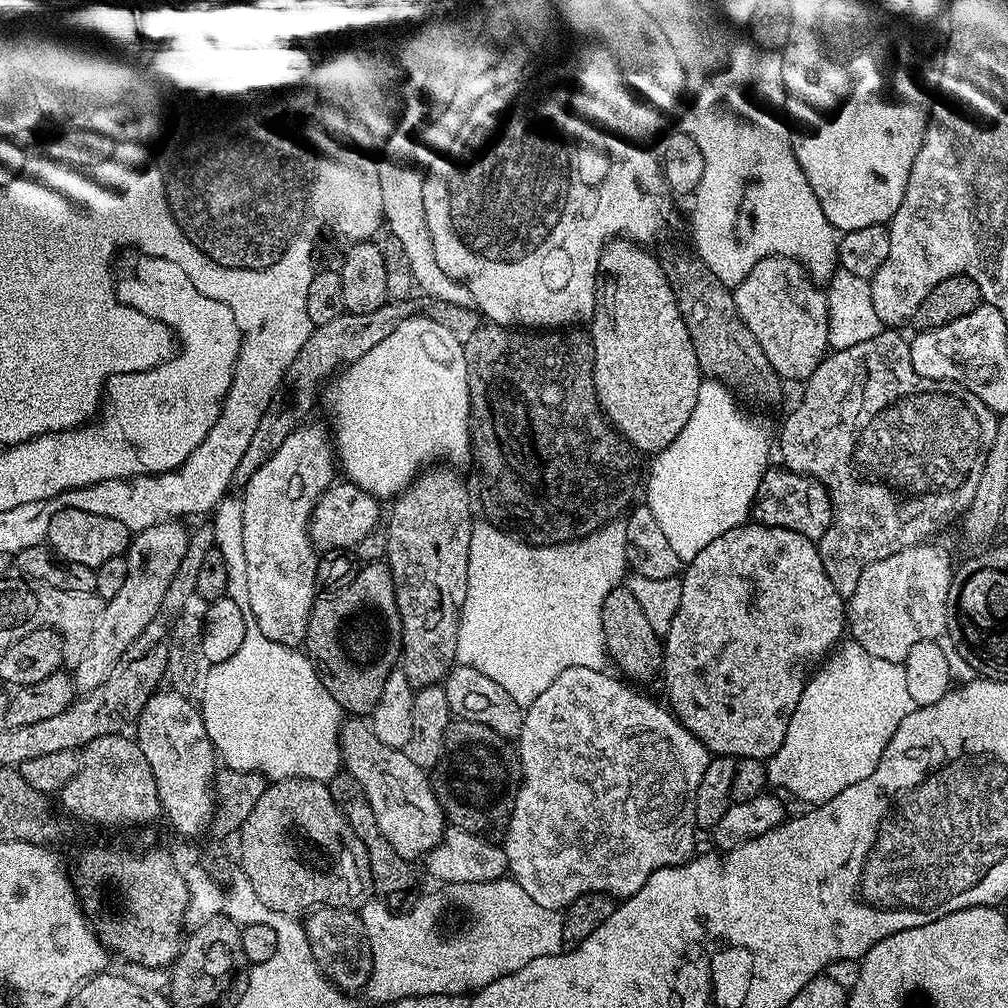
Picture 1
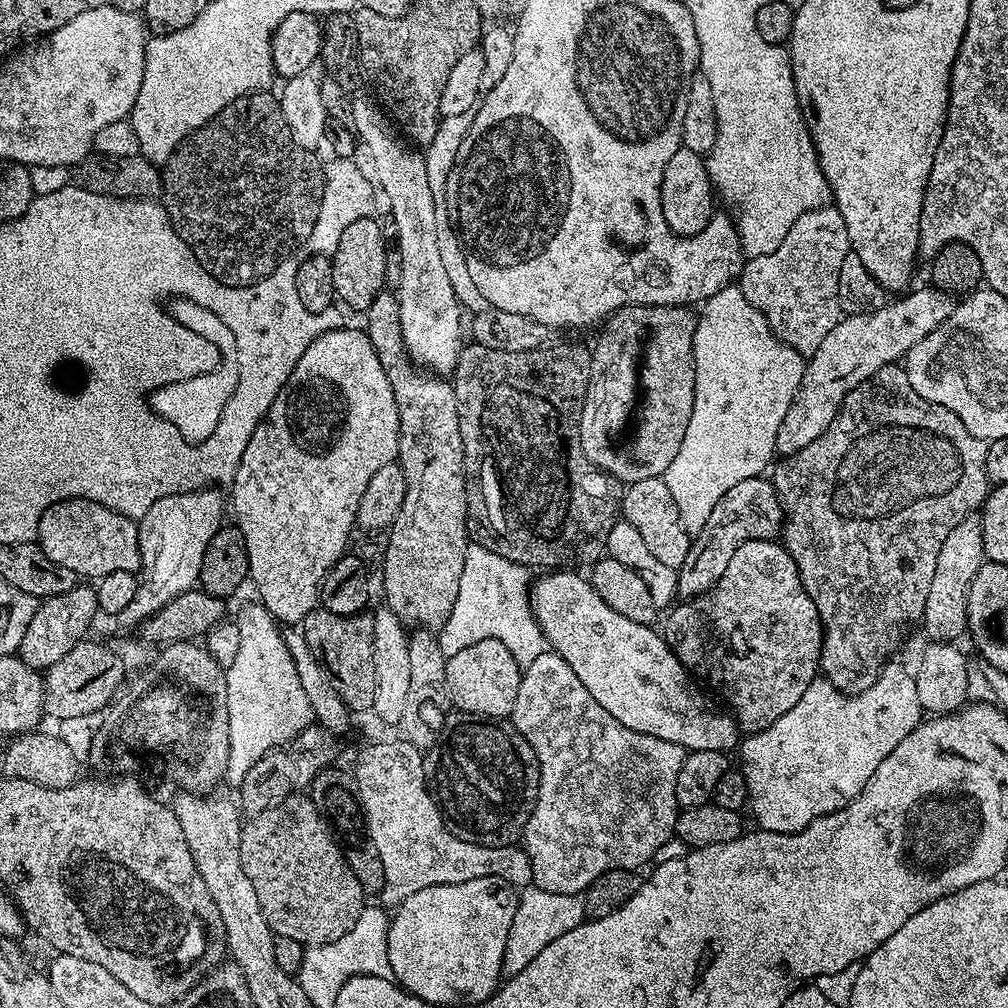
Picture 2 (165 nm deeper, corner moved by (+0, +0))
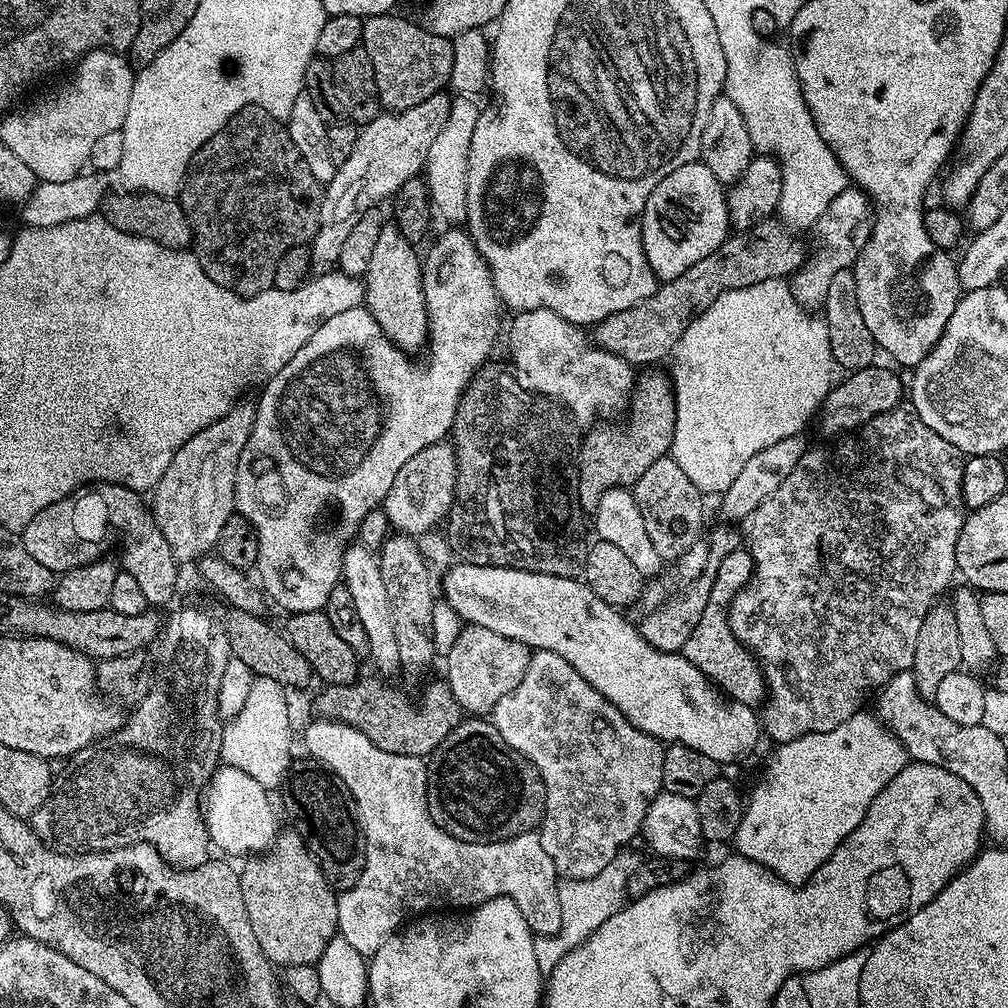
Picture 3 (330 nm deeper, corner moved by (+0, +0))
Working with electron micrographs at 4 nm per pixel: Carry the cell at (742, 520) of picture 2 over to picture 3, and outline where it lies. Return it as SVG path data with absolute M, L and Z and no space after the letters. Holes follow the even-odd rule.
M724 527L728 528L716 528L712 532L712 537L707 537L708 567L689 583L692 585L680 597L670 597L657 612L652 612L644 621L639 621L638 627L642 638L646 638L646 642L650 642L650 646L654 646L659 652L683 653L686 646L686 638L690 638L690 634L694 634L694 626L698 626L698 618L710 598L712 580L716 577L715 569L722 562L722 558L726 558L726 554L730 554L734 549L741 547L741 537L739 540L736 537L735 530L732 529L735 527Z

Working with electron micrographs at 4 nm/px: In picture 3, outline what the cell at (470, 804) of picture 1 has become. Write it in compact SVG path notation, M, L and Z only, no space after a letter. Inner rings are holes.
M464 718L461 719L458 726L454 726L454 730L450 730L450 734L446 734L446 738L442 738L442 742L436 748L430 757L430 780L428 785L428 809L434 818L434 822L442 830L446 830L454 838L465 840L466 842L487 842L489 840L509 840L515 836L521 836L527 832L536 832L540 823L544 820L544 811L546 810L546 786L542 782L542 774L538 774L536 767L528 761L525 756L518 754L518 750L514 750L514 746L510 746L510 742L506 742L506 738L502 738L502 734L498 734L498 730L493 726L491 719L488 718Z

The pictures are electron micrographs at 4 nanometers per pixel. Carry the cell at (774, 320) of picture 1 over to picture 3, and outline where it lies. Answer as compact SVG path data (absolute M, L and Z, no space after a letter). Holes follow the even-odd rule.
M855 186L845 188L830 206L826 206L826 212L814 226L816 232L816 244L820 249L807 257L804 264L790 276L790 287L794 298L802 307L816 310L823 305L826 298L826 290L830 287L830 280L838 270L851 269L860 257L860 251L866 246L866 242L872 233L874 223L874 205L868 199L867 194Z

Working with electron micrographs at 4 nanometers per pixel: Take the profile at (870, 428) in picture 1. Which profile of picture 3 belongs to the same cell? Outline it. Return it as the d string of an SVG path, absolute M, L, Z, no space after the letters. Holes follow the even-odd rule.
M908 406L878 414L860 427L855 435L841 435L829 444L832 444L829 448L809 447L798 466L790 470L786 482L782 482L782 486L778 486L778 490L770 494L770 498L766 498L758 510L752 512L746 524L746 550L752 555L754 582L749 582L728 607L728 625L734 638L738 638L738 642L756 657L760 671L764 673L766 703L762 708L762 732L767 739L769 736L776 740L777 745L802 738L806 734L834 730L851 716L857 715L860 692L867 688L879 689L887 684L890 677L909 671L914 662L914 646L918 646L918 630L922 630L922 622L926 622L932 605L943 597L940 595L944 591L949 591L948 583L952 575L955 577L958 572L956 547L966 515L963 498L963 468L966 460L953 444L946 442L942 434L934 434L934 430L930 430L930 426L926 426L926 422L922 422L922 418L918 418L918 414Z

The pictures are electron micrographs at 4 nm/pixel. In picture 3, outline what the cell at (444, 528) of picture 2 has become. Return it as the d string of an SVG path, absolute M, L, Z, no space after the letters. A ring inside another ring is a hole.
M385 223L378 243L374 245L374 255L370 266L362 277L364 285L363 307L382 326L386 338L409 354L423 349L429 343L428 303L424 297L424 269L421 257L416 257L417 249L404 237L404 231L395 223Z

